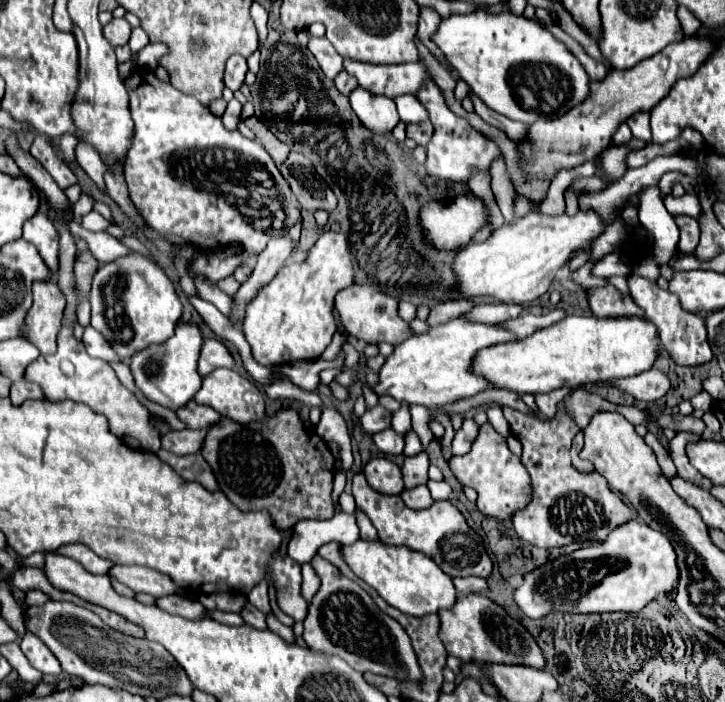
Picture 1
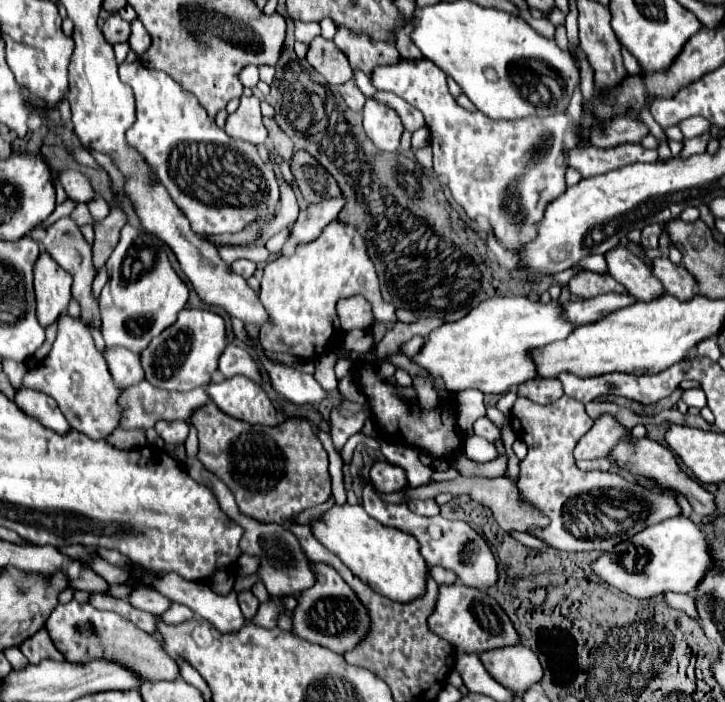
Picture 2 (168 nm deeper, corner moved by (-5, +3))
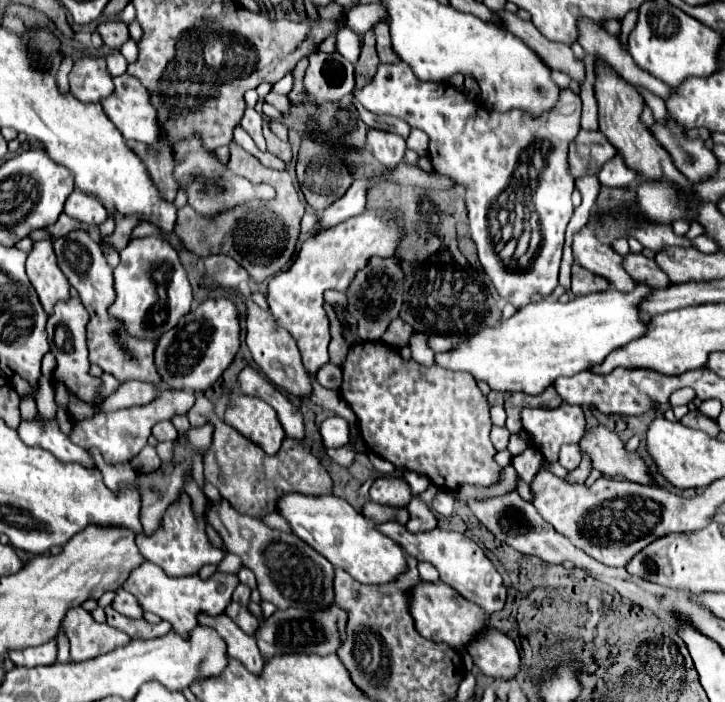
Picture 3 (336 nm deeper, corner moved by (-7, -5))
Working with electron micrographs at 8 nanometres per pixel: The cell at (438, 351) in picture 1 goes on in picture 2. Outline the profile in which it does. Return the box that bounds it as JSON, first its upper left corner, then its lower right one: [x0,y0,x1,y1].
[411,296,573,394]

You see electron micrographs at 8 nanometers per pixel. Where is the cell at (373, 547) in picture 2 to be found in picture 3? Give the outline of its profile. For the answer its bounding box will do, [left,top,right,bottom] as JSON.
[277,492,405,584]

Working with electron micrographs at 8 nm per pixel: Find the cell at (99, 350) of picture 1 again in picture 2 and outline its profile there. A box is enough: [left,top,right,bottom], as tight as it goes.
[103,346,145,388]

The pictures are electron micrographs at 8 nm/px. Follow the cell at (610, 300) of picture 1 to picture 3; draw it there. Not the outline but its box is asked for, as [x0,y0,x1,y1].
[571,264,609,296]

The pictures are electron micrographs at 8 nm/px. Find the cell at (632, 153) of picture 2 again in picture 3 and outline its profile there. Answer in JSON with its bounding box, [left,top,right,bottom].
[599,156,635,186]

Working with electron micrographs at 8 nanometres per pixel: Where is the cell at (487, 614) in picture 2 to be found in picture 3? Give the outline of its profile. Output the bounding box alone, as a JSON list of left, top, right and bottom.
[407,582,483,650]

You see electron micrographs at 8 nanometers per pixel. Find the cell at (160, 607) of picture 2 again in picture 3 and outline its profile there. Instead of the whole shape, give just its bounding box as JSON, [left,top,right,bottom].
[111,588,143,618]

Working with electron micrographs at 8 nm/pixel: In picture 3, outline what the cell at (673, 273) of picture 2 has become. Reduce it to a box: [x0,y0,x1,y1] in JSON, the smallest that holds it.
[623,252,671,288]

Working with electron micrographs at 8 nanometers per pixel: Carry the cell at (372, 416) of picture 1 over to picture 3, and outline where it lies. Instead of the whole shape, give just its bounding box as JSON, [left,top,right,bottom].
[319,416,349,448]

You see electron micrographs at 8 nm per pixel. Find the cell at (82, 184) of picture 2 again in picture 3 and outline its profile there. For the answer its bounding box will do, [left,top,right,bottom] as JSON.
[65,190,107,224]

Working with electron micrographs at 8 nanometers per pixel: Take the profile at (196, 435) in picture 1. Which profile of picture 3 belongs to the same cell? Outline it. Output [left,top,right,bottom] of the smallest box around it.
[153,422,177,442]

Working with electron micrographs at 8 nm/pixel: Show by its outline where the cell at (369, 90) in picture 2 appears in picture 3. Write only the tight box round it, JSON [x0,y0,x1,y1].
[335,28,361,62]

